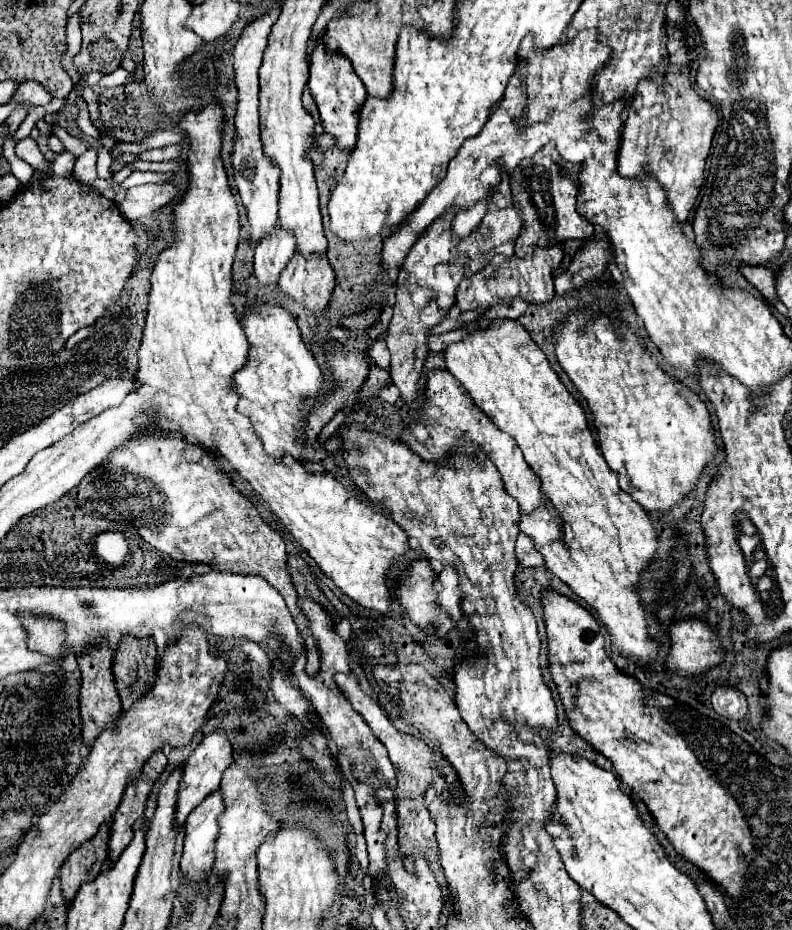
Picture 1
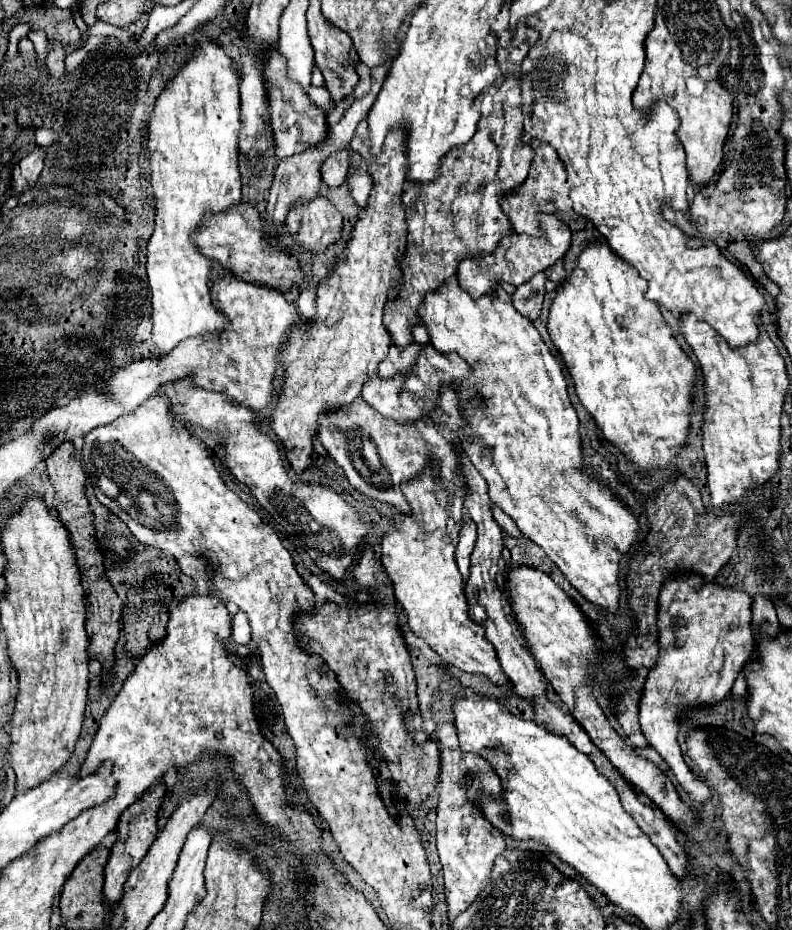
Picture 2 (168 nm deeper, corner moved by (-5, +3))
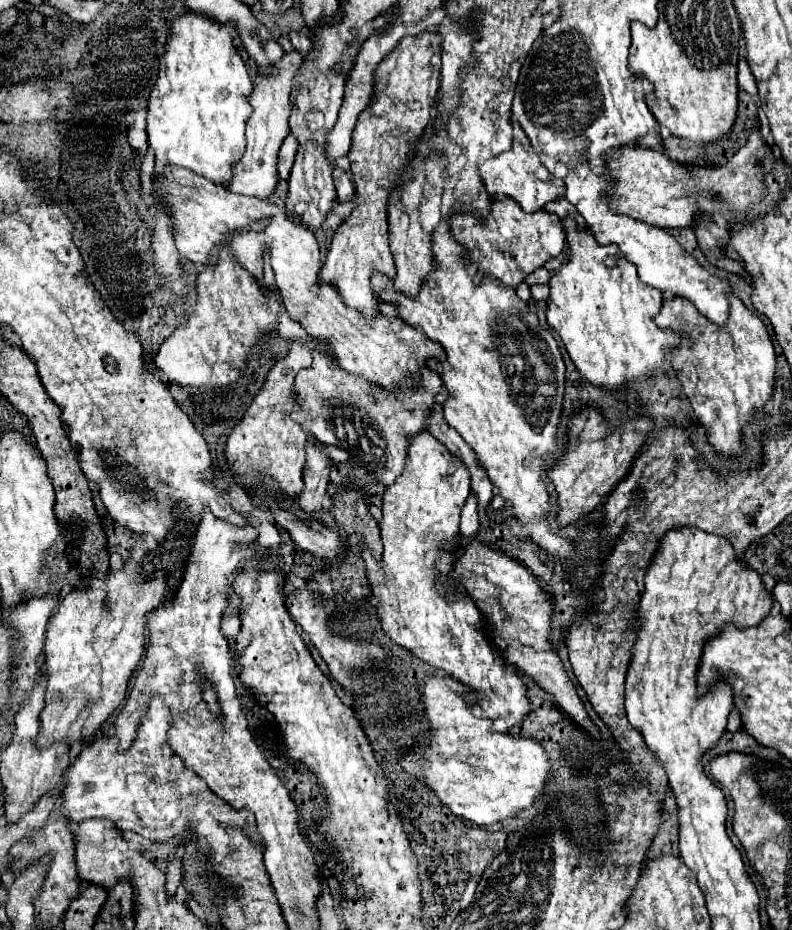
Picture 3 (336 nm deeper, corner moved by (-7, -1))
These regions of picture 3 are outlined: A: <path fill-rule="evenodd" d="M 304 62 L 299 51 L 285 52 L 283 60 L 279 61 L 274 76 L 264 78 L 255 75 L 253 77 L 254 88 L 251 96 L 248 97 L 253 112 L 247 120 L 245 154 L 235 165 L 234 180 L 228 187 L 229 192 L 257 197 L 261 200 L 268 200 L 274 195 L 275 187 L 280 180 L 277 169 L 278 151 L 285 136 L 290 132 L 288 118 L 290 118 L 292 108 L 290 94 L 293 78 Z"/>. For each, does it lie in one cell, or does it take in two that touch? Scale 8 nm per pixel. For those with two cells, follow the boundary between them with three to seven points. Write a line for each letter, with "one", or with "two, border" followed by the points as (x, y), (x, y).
A: one

